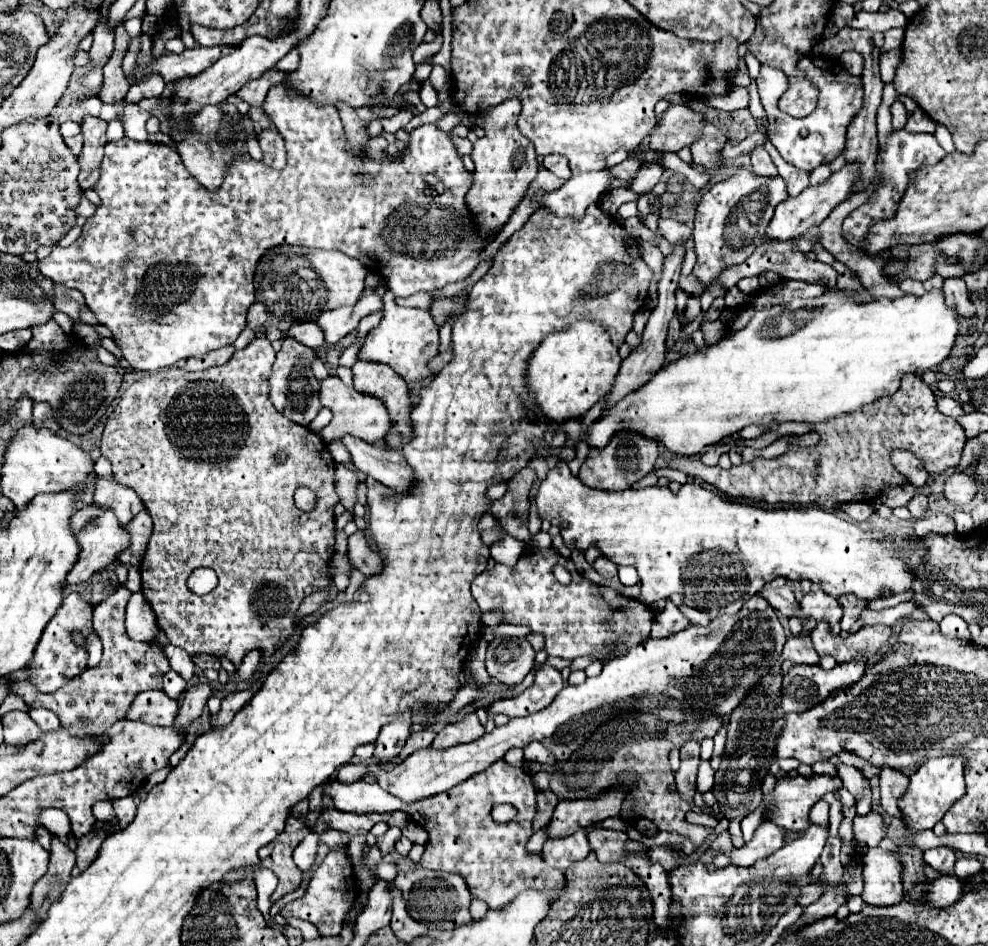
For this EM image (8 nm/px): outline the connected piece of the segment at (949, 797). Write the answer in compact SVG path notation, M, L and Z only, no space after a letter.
M954 750L952 756L930 758L922 764L912 776L906 794L898 800L898 808L902 812L902 822L910 832L932 830L936 822L944 818L944 814L952 808L952 804L964 794L964 760L960 750Z

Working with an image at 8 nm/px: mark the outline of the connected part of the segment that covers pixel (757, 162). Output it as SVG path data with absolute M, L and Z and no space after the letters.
M758 146L758 148L752 152L750 158L752 158L752 170L754 170L756 174L760 174L760 176L764 176L764 178L778 176L778 170L776 170L772 158L768 156L768 152L766 152L762 146Z

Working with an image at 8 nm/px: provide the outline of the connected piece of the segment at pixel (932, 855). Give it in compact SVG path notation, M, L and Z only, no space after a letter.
M940 846L940 848L934 848L934 850L926 850L924 852L924 862L928 866L932 866L938 874L950 874L952 868L954 868L956 856L954 856L952 848Z

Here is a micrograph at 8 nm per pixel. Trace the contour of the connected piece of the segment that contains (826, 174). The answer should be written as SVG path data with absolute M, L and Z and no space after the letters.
M821 164L810 172L810 185L818 186L827 180L831 175L830 164Z

